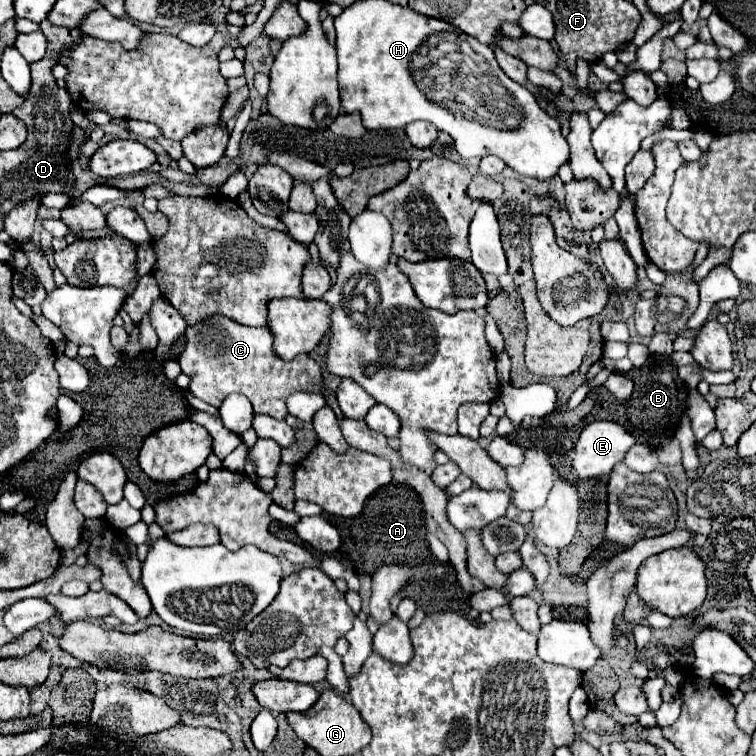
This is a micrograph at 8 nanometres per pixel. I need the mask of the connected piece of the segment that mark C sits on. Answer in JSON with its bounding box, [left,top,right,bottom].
[179,316,323,420]

